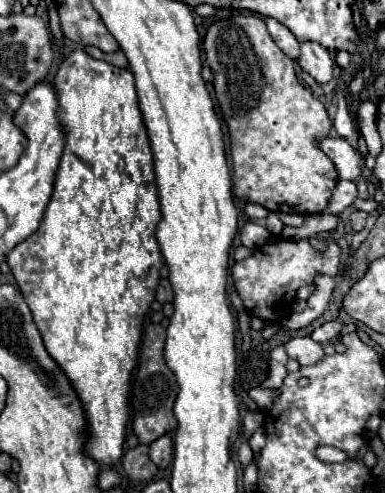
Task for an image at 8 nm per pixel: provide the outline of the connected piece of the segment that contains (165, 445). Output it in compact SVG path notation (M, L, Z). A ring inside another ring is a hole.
M163 435L159 439L155 439L151 445L151 461L159 467L159 469L165 469L171 459L173 459L173 439L171 435Z

